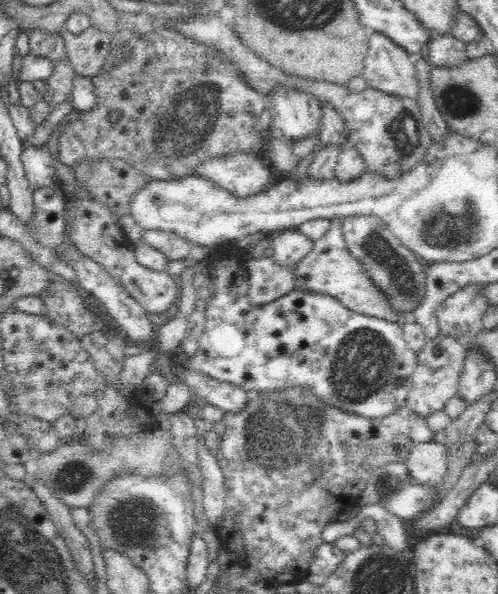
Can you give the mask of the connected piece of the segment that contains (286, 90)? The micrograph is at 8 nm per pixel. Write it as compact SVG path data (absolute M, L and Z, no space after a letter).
M279 85L265 99L271 118L270 133L281 134L291 142L318 136L322 109L311 93Z

